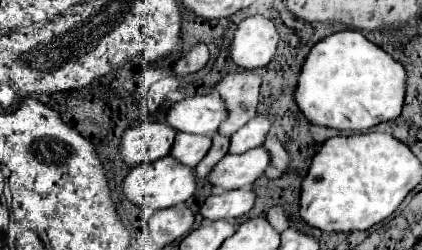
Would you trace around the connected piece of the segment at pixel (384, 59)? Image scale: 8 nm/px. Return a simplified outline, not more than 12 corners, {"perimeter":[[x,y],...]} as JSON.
{"perimeter":[[359,31],[313,45],[295,101],[315,125],[397,119],[405,67]]}

